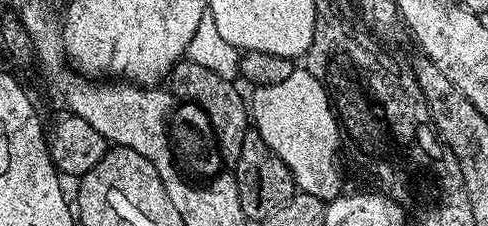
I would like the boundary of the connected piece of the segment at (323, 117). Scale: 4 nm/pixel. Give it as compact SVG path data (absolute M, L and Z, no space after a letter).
M295 67L282 83L256 86L252 92L249 106L254 128L292 171L296 188L326 203L340 196L344 190L341 159L337 155L341 148L340 125L319 79L304 67Z

